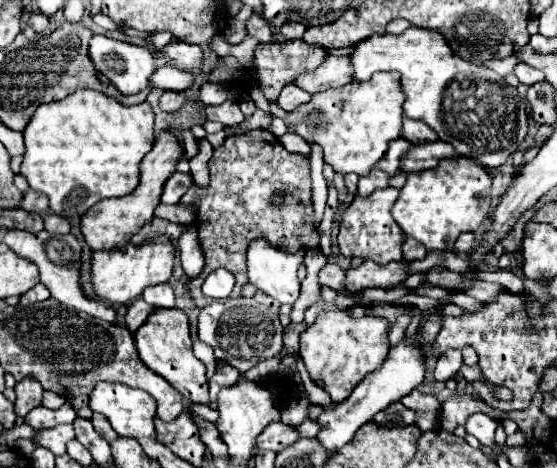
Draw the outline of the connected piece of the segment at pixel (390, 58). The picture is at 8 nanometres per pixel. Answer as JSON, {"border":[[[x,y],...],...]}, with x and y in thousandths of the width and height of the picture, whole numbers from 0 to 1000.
{"border":[[[740,56],[718,77],[704,77],[704,73],[679,77],[675,73],[675,77],[664,77],[661,85],[639,94],[636,111],[628,115],[628,128],[636,141],[636,162],[646,175],[661,171],[679,150],[718,154],[722,188],[729,201],[725,248],[732,248],[740,256],[758,256],[779,282],[786,282],[786,295],[794,303],[808,303],[822,329],[840,338],[840,325],[847,325],[847,316],[840,316],[840,308],[833,308],[833,291],[819,291],[819,282],[811,282],[811,274],[804,274],[804,256],[794,252],[794,218],[797,218],[801,188],[811,179],[811,171],[819,162],[826,162],[826,154],[840,154],[840,132],[815,120],[811,103],[804,98],[804,90],[797,85],[797,77],[790,68]]]}

